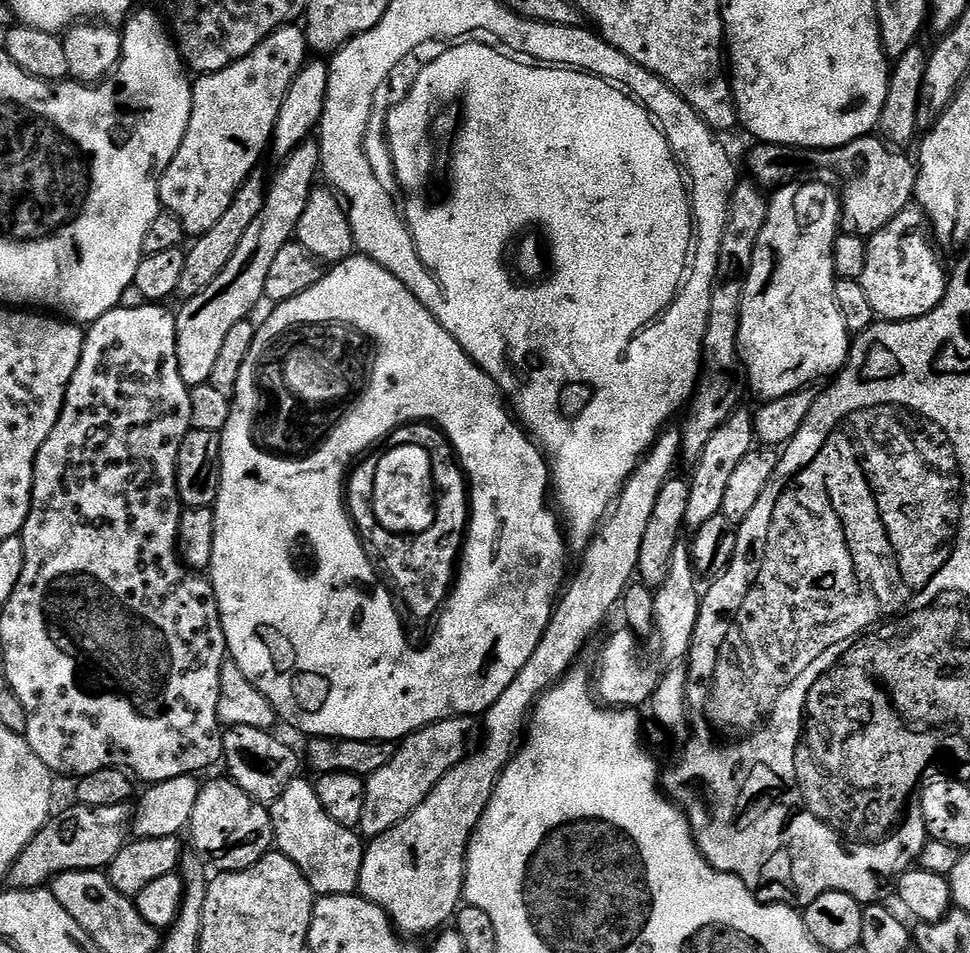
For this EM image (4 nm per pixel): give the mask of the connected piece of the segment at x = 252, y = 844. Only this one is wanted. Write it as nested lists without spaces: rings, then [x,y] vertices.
[[[230,778],[223,779],[205,783],[200,789],[190,825],[192,844],[195,855],[212,863],[217,873],[241,872],[273,851],[272,813]]]

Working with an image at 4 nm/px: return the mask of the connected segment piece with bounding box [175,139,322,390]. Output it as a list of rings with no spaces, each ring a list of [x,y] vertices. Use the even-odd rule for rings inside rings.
[[[315,139],[305,140],[298,150],[294,150],[290,155],[283,157],[280,169],[276,172],[276,177],[270,180],[267,185],[268,193],[262,206],[262,214],[250,222],[246,229],[246,235],[242,238],[242,243],[238,245],[238,250],[234,250],[234,258],[230,258],[230,263],[226,265],[226,270],[202,290],[194,298],[183,301],[179,306],[180,312],[175,313],[176,317],[176,353],[178,354],[178,370],[182,374],[182,382],[186,382],[188,389],[198,387],[199,384],[207,384],[214,374],[214,365],[218,359],[218,354],[222,351],[226,334],[230,334],[233,326],[238,326],[238,322],[249,319],[256,308],[256,303],[264,300],[266,290],[266,278],[270,275],[270,266],[274,263],[274,257],[282,246],[293,243],[298,221],[302,218],[302,213],[306,210],[306,202],[310,202],[312,189],[317,187],[318,177],[321,175],[320,166],[320,145]]]

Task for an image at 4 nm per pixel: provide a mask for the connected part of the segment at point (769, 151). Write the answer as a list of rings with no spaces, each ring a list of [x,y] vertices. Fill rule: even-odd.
[[[869,134],[861,140],[855,140],[845,148],[833,148],[831,150],[809,151],[807,148],[791,148],[785,144],[766,144],[763,142],[755,145],[757,148],[748,156],[748,172],[755,183],[765,190],[782,188],[786,184],[794,184],[803,181],[811,172],[833,172],[844,179],[844,188],[840,192],[840,226],[843,235],[870,237],[882,226],[894,222],[902,210],[906,210],[913,203],[916,194],[916,169],[917,165],[903,151],[889,146],[883,139]]]

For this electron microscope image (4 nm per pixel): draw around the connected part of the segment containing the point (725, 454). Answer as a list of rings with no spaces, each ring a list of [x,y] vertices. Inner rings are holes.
[[[737,410],[724,425],[715,431],[714,438],[706,442],[706,450],[702,450],[700,459],[695,461],[696,474],[690,478],[688,505],[684,519],[689,529],[698,530],[706,526],[706,522],[710,522],[712,518],[723,513],[722,502],[726,499],[726,488],[730,483],[730,478],[733,477],[734,470],[738,470],[738,464],[742,462],[742,458],[746,458],[746,454],[754,450],[754,445],[758,440],[754,416],[751,411],[744,411]]]

